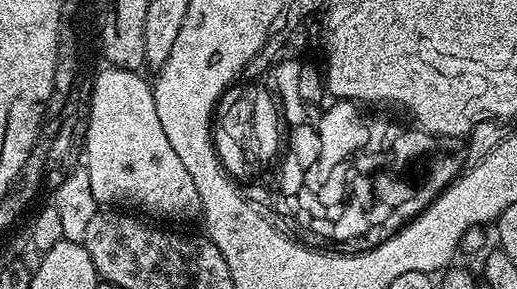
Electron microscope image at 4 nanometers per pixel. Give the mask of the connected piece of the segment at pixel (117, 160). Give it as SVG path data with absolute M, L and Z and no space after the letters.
M106 66L96 72L92 80L92 99L83 162L84 170L89 173L91 193L101 205L116 205L121 209L142 207L153 215L182 215L185 219L196 220L201 214L201 202L195 189L195 181L191 181L191 173L187 173L183 161L179 161L175 149L171 149L171 141L167 141L163 125L159 125L153 89L150 80L145 80L143 76L144 74L136 71Z

